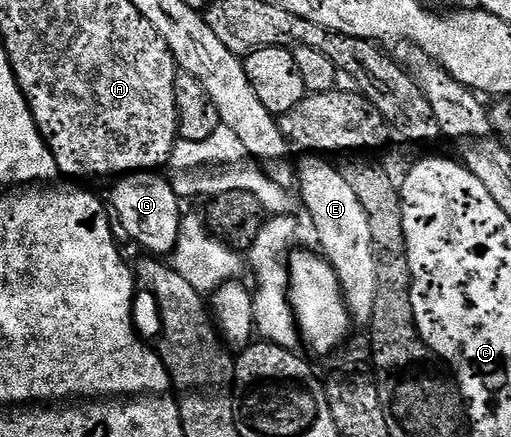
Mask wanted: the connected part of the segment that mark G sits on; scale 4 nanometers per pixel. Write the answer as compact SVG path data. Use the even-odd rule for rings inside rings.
M155 171L138 172L125 175L115 181L116 189L112 192L110 208L115 219L145 248L145 253L155 254L157 257L167 257L178 242L180 234L181 197L176 195L171 183L163 175ZM116 211L116 212L115 212ZM117 216L117 217L116 217Z

